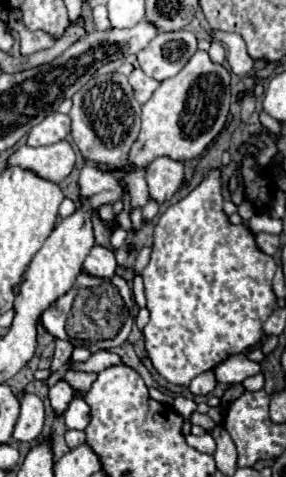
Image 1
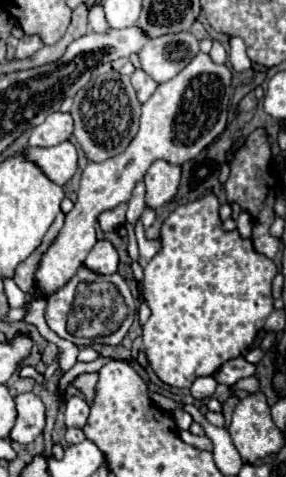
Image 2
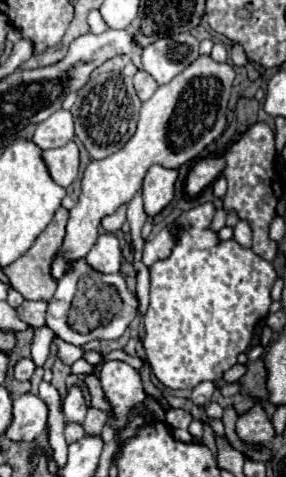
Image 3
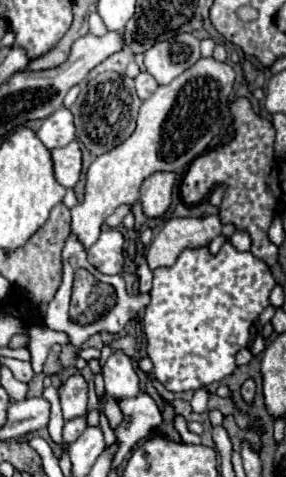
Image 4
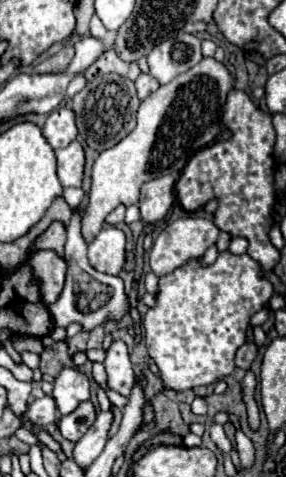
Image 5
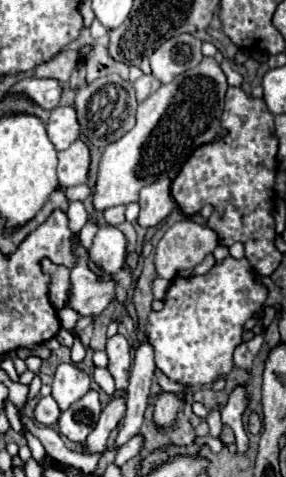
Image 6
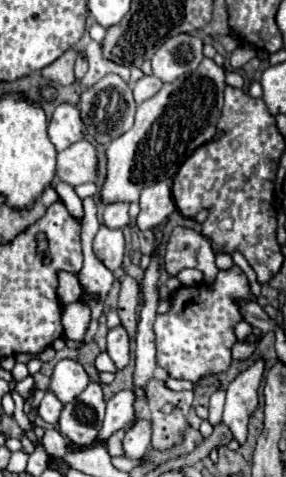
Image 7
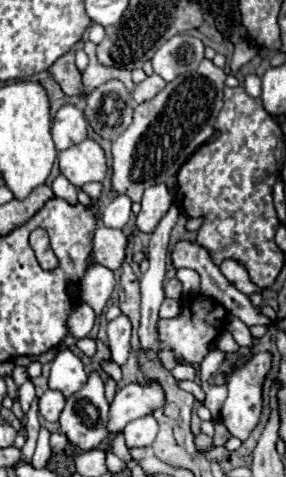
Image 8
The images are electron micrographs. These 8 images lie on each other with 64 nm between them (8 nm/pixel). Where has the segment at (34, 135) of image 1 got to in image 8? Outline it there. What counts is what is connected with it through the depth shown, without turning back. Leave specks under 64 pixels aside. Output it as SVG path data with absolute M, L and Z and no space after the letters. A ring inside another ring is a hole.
M62 106L54 120L52 120L52 140L56 144L56 150L66 150L72 144L78 144L80 140L88 138L88 124L84 120L84 112L76 106Z

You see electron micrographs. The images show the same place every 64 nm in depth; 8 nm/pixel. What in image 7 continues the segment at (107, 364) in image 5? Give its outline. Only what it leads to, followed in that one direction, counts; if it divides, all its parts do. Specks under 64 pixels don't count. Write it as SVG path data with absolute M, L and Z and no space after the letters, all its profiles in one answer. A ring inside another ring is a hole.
M118 326L108 332L106 352L112 358L118 372L130 364L130 342L128 342L128 334L124 326Z

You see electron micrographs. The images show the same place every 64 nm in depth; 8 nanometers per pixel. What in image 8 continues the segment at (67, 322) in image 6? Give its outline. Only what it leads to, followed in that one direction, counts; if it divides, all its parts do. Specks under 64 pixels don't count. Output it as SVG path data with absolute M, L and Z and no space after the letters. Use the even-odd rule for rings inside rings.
M82 300L74 302L72 304L72 312L68 316L68 330L70 330L70 336L74 338L86 338L88 332L92 330L94 326L94 310L84 304Z

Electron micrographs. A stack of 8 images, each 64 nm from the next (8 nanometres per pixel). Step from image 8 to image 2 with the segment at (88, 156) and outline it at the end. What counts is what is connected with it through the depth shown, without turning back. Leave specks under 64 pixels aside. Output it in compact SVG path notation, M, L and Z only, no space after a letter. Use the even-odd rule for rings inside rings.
M62 142L50 148L24 148L24 158L34 162L52 182L64 186L76 172L76 148L72 142Z

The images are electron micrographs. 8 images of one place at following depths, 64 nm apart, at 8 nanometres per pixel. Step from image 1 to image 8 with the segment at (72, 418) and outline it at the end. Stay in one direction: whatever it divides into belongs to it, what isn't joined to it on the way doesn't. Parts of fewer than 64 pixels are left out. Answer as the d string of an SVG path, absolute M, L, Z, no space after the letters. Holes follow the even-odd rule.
M58 348L56 358L52 360L50 370L50 388L64 394L64 398L70 398L76 394L88 380L88 374L84 372L84 364L78 356L74 356L68 348Z

